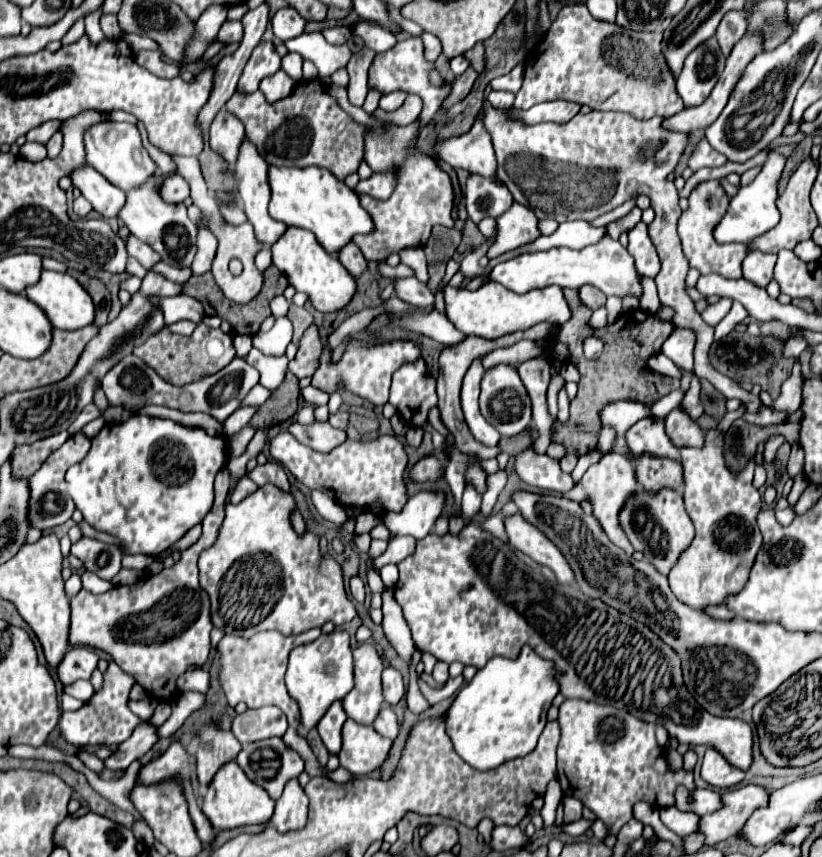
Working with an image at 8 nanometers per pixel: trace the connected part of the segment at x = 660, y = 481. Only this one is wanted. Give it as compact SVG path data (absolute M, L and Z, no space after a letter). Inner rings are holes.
M637 454L633 458L633 466L635 480L649 492L655 492L659 488L677 490L683 484L683 468L677 460L663 460L659 456Z

